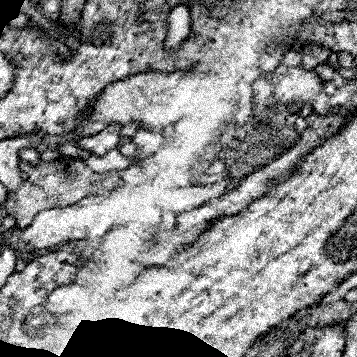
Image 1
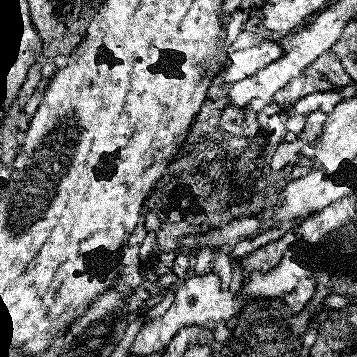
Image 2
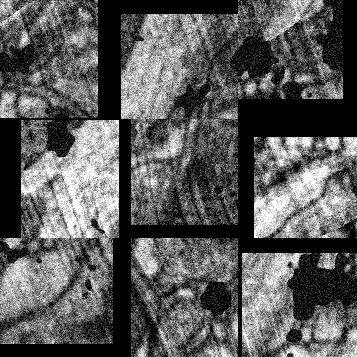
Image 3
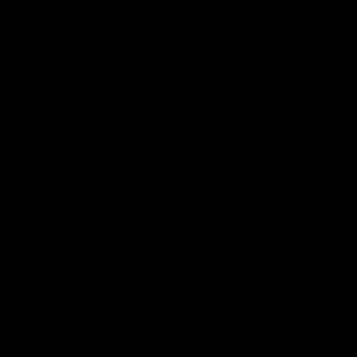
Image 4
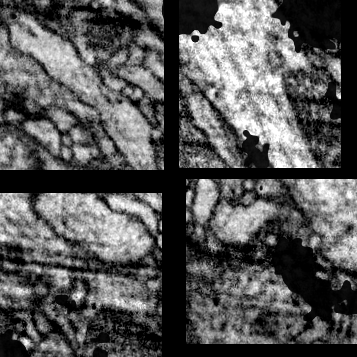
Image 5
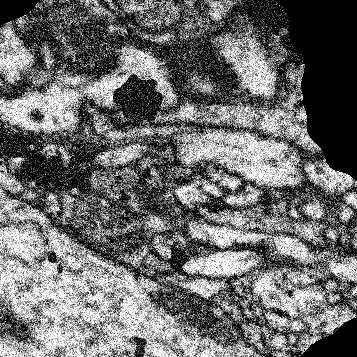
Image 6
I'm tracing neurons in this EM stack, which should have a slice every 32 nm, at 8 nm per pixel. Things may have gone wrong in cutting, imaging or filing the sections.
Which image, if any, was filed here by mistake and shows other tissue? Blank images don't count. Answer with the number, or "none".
none

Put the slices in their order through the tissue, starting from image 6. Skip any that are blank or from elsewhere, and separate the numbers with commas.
6, 2, 3, 1, 5

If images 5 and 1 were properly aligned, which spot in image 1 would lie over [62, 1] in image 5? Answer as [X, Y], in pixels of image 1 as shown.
[74, 274]

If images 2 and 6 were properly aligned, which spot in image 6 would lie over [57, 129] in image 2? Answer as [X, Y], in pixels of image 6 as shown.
[9, 336]

